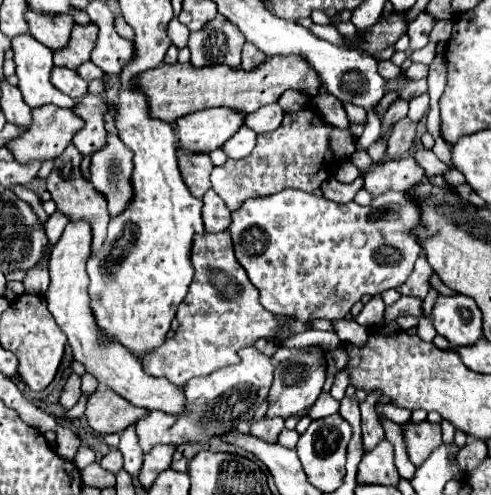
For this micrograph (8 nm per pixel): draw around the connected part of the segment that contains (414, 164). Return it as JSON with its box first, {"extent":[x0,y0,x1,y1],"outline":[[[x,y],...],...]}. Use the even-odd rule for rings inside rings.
{"extent":[364,155,424,197],"outline":[[[412,155],[400,159],[388,159],[370,169],[372,171],[366,171],[364,175],[364,189],[370,191],[372,197],[388,189],[394,191],[410,189],[424,179],[424,169],[418,165],[418,161]]]}

